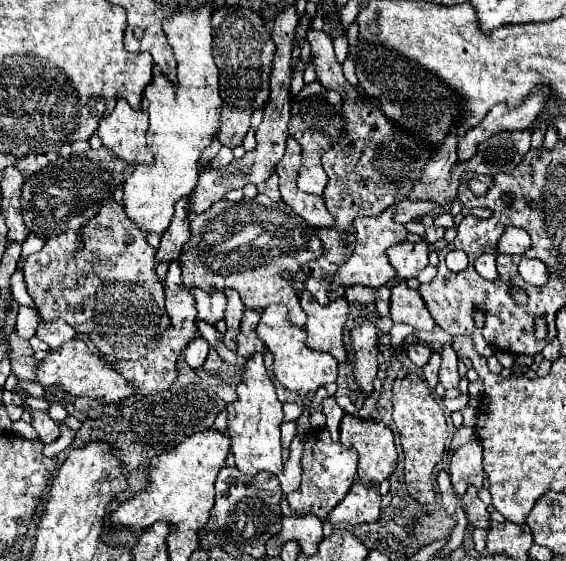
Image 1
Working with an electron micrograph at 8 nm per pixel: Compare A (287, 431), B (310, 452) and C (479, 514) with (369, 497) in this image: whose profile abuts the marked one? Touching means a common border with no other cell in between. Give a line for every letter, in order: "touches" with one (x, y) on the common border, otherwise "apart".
A: apart
B: touches (340, 500)
C: apart

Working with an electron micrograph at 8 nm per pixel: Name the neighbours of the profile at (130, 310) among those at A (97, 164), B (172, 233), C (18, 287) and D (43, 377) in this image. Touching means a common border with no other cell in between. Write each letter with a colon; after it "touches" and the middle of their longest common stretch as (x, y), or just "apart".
A: touches (83, 224)
B: touches (155, 256)
C: touches (26, 288)
D: touches (106, 358)

